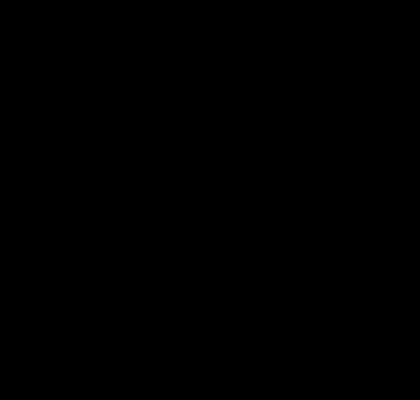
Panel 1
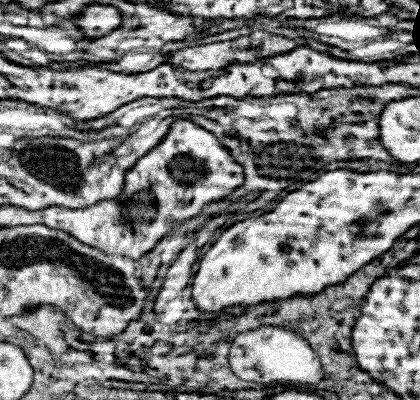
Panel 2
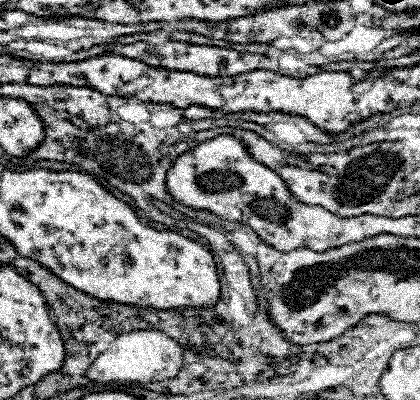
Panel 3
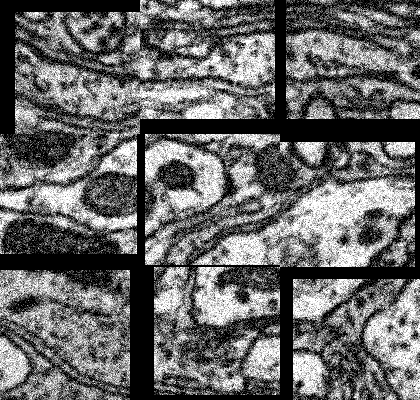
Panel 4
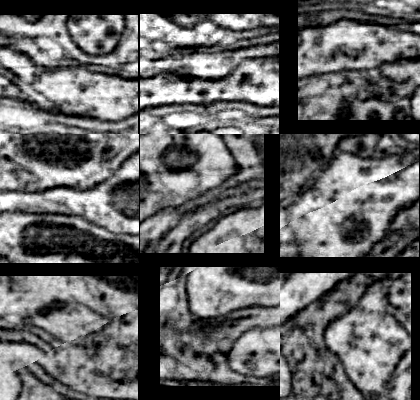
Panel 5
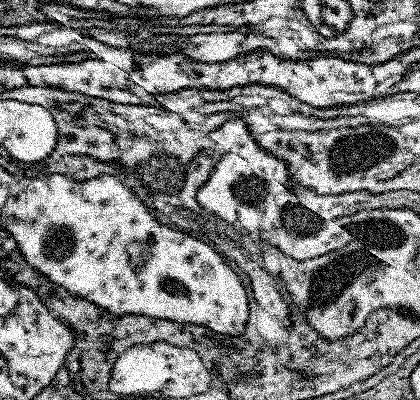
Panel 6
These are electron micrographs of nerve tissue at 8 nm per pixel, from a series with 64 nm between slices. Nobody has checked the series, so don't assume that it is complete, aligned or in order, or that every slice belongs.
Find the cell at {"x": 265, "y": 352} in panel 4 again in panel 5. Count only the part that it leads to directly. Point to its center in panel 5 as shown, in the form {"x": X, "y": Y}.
{"x": 261, "y": 352}

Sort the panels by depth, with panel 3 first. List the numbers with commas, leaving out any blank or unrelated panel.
3, 2, 6, 5, 4

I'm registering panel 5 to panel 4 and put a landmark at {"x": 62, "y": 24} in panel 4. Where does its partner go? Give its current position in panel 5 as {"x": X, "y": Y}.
{"x": 62, "y": 28}

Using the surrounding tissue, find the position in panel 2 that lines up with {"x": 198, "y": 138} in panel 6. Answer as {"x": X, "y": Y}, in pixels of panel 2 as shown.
{"x": 240, "y": 123}

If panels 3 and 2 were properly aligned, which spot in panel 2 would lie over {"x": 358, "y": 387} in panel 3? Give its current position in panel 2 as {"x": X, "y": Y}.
{"x": 56, "y": 385}

